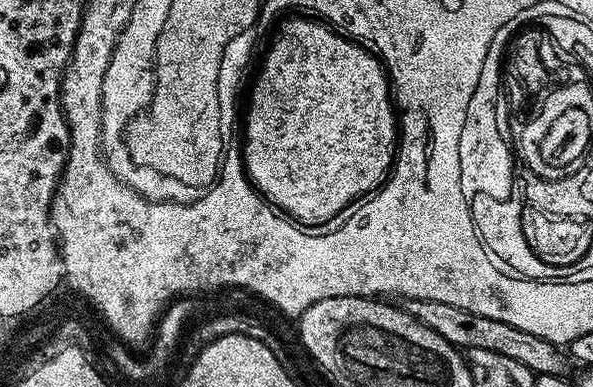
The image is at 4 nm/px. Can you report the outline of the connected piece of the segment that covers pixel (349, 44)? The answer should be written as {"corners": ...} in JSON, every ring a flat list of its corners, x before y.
{"corners":[[289,19,278,29,277,36,261,63,261,72,253,83,253,92,249,95,249,112,245,115,245,149,243,145,243,162,253,186,276,210,309,229,316,228,313,227,316,223,325,223,328,219,335,218,348,203,356,204,362,197,380,188,383,180,390,174,399,146,399,119,395,114,394,100,391,98,391,80,381,56,373,47,366,47,332,26,313,19]]}

